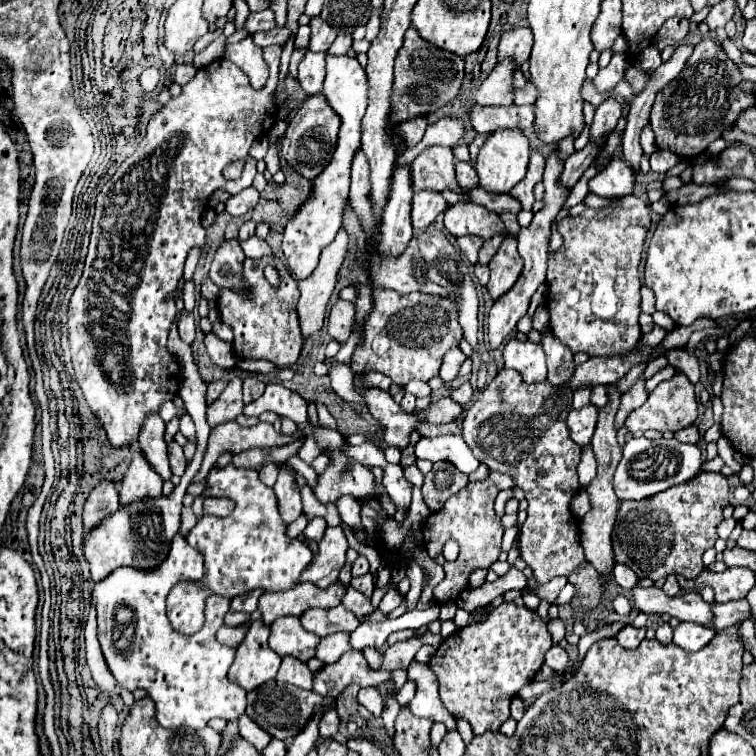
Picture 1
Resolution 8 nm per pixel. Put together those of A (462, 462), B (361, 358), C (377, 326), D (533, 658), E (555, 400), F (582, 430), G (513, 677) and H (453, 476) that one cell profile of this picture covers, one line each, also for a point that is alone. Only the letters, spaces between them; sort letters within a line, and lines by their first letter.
A
B C
D G
E
F
H

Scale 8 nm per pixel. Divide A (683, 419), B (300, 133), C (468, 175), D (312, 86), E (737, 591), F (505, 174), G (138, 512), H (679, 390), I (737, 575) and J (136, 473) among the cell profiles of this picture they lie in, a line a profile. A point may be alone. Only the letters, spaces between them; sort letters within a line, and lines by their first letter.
A H
B
C
D
E I
F
G
J

